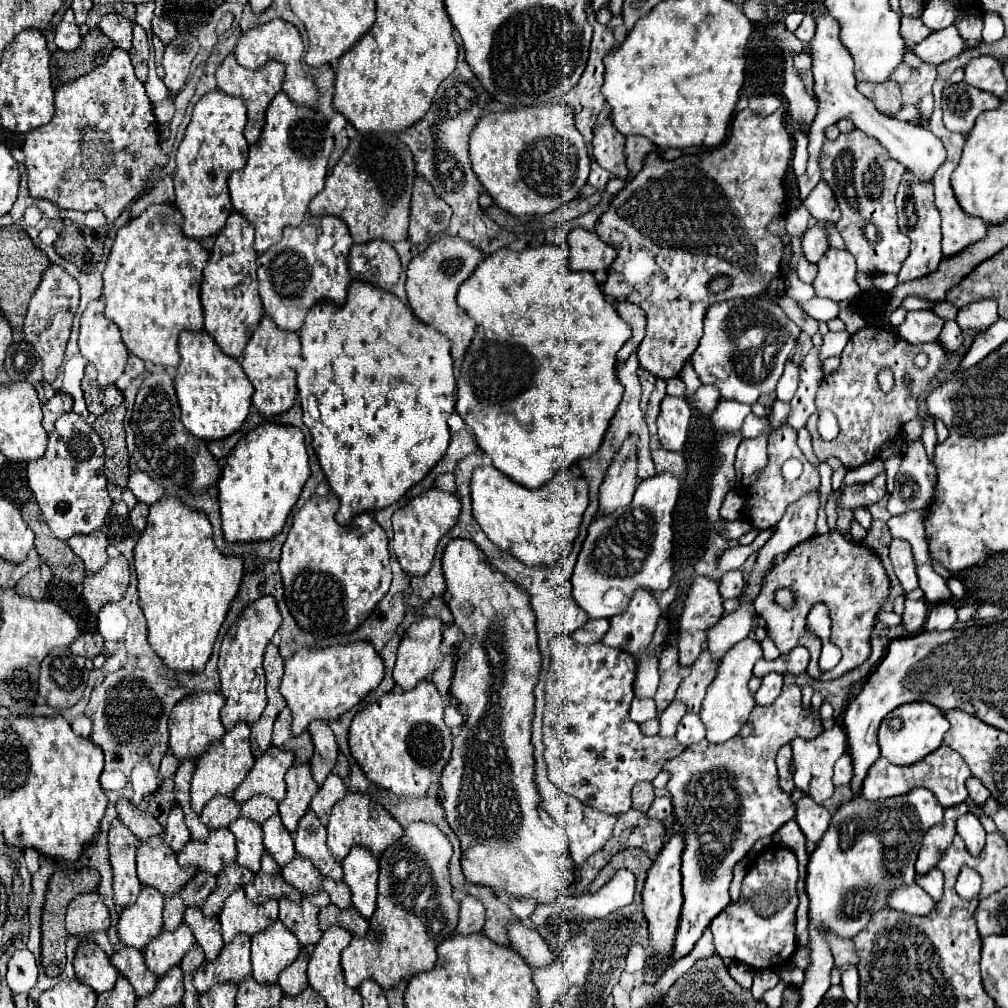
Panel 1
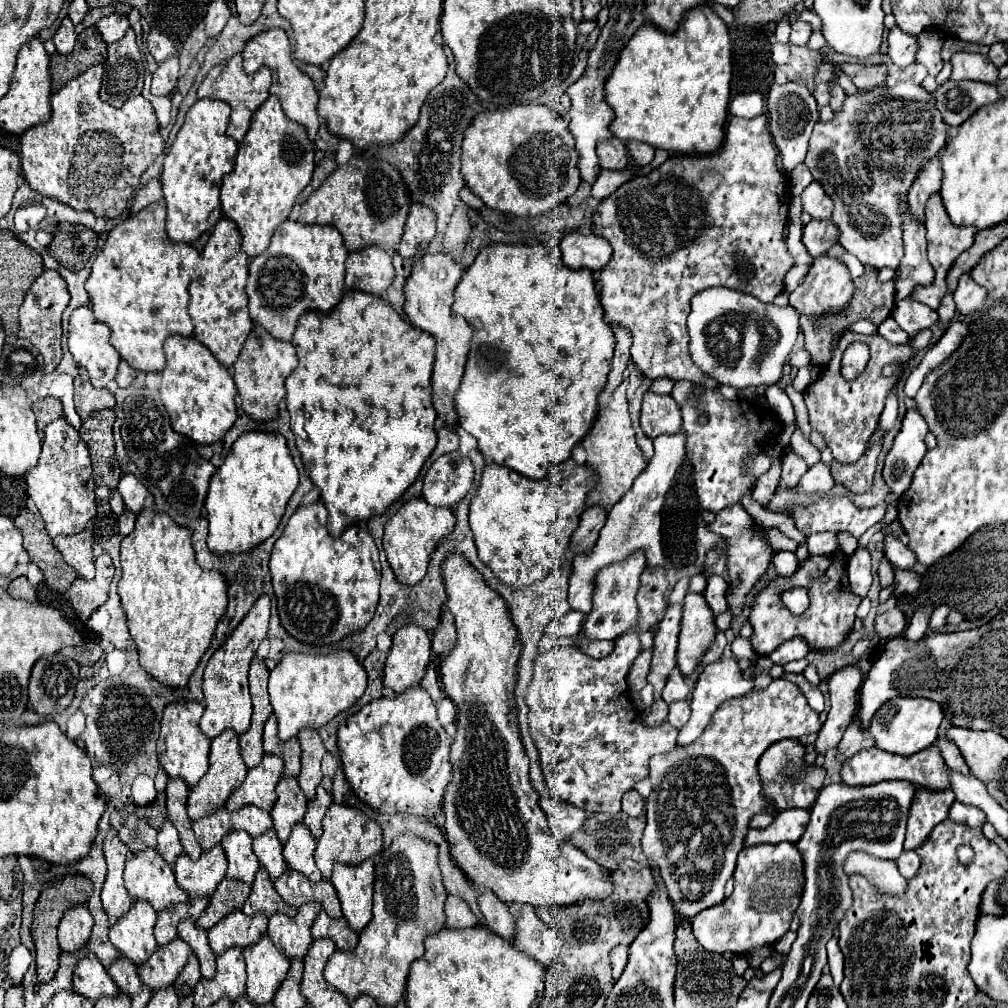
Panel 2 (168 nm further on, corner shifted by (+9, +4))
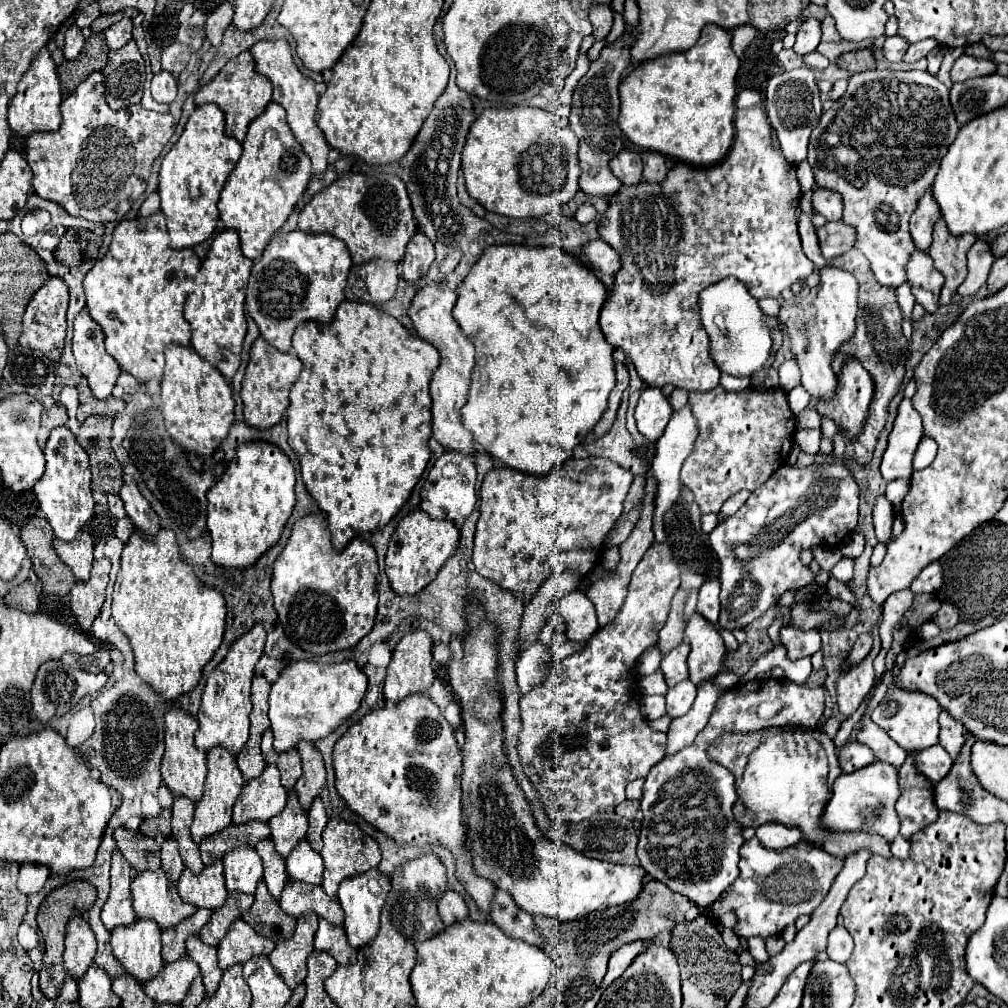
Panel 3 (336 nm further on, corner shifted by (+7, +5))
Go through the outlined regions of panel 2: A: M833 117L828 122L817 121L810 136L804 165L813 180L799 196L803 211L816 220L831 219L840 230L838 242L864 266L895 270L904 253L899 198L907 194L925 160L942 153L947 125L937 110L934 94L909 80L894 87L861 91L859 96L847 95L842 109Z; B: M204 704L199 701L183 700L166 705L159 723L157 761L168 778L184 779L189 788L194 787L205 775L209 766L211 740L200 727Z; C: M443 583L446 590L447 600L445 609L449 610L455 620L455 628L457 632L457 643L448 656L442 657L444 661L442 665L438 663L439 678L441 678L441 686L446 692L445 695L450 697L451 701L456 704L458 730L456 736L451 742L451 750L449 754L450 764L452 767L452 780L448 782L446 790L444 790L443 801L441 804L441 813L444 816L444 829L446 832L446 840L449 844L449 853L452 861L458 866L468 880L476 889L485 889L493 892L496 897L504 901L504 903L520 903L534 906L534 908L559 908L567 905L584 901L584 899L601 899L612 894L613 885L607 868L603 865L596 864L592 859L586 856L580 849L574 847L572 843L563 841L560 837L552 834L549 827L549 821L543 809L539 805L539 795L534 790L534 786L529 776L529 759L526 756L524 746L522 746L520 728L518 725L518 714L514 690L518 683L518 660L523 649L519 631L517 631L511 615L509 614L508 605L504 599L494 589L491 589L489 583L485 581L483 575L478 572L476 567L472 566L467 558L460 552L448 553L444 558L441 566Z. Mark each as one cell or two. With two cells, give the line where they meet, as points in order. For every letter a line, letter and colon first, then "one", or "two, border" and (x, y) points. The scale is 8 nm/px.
A: two, border (813, 180), (819, 183), (832, 202), (831, 218)
B: one
C: one

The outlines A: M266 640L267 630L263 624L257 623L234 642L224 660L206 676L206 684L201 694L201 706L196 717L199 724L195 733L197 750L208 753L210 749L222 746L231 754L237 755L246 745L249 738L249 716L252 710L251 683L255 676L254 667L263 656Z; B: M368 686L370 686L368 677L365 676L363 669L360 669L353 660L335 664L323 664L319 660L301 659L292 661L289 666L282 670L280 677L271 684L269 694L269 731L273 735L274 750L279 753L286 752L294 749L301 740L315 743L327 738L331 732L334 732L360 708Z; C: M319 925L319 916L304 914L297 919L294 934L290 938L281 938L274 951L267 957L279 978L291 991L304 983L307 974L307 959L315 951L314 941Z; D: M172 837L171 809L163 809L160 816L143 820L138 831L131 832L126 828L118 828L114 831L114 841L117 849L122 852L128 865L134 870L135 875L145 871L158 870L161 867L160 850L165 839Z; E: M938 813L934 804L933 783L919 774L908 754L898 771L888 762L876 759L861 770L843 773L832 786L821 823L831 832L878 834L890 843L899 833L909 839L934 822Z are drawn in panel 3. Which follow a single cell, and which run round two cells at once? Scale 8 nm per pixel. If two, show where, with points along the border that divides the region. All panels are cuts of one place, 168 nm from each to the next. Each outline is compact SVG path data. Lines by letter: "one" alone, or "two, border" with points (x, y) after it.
A: one
B: one
C: one
D: two, border (138, 831), (151, 837), (160, 847)
E: two, border (898, 771), (898, 796), (893, 807), (899, 821), (899, 832)

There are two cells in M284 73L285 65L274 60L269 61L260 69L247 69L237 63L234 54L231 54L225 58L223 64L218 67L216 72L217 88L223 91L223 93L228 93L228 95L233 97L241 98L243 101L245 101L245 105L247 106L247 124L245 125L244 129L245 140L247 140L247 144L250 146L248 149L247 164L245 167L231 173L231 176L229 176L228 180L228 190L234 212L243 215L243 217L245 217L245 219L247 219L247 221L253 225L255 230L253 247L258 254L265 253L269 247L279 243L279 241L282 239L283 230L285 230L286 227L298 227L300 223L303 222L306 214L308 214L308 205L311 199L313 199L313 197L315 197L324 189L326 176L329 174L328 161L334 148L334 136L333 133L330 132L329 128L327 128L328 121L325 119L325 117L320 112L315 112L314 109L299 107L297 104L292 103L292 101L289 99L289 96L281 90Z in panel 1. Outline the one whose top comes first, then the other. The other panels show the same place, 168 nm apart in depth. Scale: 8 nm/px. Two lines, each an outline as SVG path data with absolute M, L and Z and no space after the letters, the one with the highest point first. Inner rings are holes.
M234 54L225 58L223 64L217 69L217 88L223 91L223 93L228 93L228 95L241 98L245 101L247 106L247 124L245 125L244 136L249 146L254 145L259 140L259 136L261 136L267 106L282 91L281 84L283 83L284 73L285 65L274 60L269 61L260 69L247 69L237 63Z
M281 91L267 106L261 136L248 149L245 167L233 171L228 190L234 212L243 215L255 230L254 249L263 254L279 243L286 227L298 227L308 214L308 205L323 191L334 136L320 112L299 107Z

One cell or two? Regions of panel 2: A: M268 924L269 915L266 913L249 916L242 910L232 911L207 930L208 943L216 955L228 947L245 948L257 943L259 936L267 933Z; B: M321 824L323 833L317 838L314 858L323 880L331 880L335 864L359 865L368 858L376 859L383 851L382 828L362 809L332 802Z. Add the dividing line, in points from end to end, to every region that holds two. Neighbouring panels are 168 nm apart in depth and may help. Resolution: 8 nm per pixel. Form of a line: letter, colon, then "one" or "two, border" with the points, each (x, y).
A: one
B: one

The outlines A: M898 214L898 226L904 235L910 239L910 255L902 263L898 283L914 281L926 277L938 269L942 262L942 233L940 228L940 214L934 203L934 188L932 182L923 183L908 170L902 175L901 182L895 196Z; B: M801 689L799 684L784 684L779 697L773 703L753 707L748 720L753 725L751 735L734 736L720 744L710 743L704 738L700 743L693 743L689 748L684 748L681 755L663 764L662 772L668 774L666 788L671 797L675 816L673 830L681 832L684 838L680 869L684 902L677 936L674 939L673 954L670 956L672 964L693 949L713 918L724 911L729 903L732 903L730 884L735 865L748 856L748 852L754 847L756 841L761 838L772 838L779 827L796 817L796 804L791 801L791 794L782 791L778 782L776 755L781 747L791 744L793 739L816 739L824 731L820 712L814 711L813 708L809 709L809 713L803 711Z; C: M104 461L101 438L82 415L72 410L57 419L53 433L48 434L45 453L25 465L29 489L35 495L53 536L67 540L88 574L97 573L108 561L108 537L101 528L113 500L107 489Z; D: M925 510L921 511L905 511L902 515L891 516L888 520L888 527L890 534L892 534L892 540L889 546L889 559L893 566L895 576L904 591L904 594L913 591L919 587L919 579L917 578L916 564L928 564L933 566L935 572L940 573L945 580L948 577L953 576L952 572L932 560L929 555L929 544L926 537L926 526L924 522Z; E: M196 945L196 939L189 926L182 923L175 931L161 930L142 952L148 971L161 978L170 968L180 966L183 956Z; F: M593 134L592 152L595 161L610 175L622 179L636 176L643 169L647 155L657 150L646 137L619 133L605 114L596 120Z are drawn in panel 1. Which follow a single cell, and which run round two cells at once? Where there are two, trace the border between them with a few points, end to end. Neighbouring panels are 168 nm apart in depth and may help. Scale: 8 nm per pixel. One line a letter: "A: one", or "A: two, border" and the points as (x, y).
A: one
B: one
C: two, border (100, 529), (97, 528), (90, 532), (73, 534), (67, 540)
D: two, border (892, 538), (903, 538), (909, 544), (912, 558), (916, 563)
E: one
F: two, border (626, 136), (624, 153), (629, 176)

